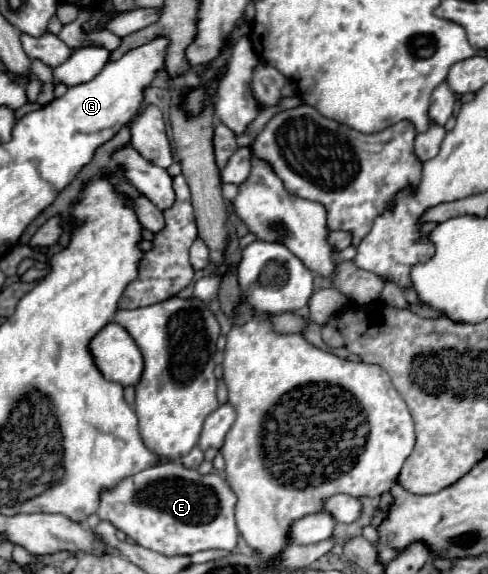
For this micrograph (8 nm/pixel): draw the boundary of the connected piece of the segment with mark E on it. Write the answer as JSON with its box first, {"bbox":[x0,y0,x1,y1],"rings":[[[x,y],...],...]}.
{"bbox":[97,463,239,555],"rings":[[[165,463],[149,467],[125,477],[115,489],[105,491],[97,515],[113,523],[135,543],[161,555],[193,555],[205,549],[233,551],[239,531],[235,527],[233,505],[235,495],[219,473],[199,475],[181,463]]]}

